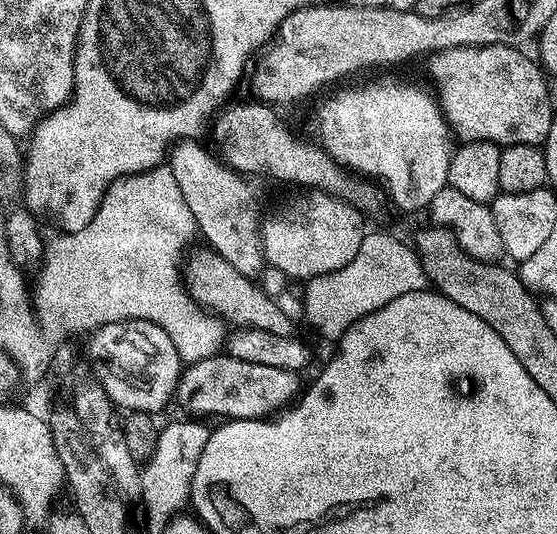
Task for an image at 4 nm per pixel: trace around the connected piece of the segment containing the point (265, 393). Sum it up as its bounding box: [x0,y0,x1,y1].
[177,352,300,420]

